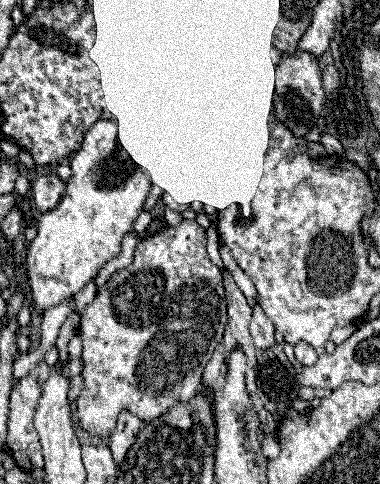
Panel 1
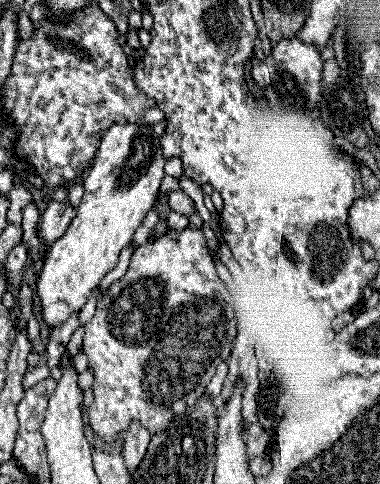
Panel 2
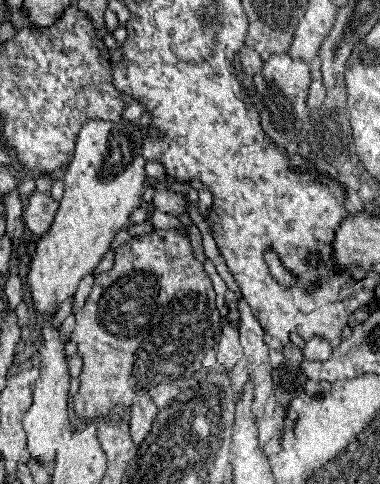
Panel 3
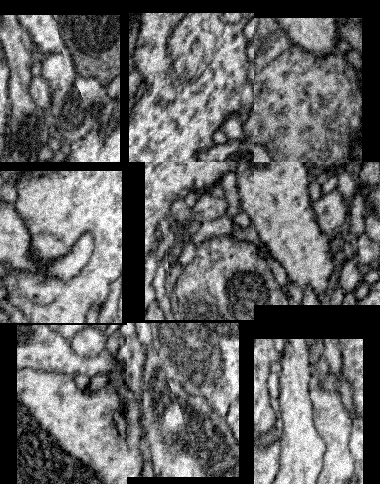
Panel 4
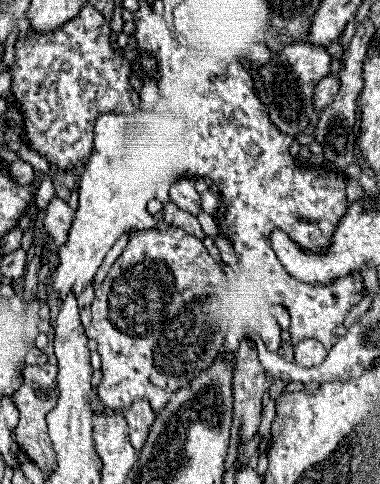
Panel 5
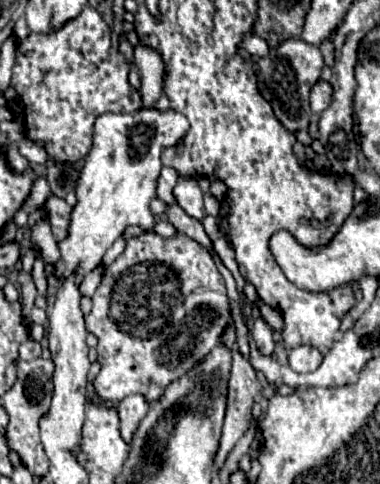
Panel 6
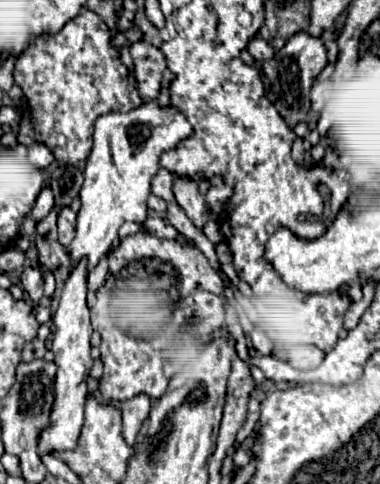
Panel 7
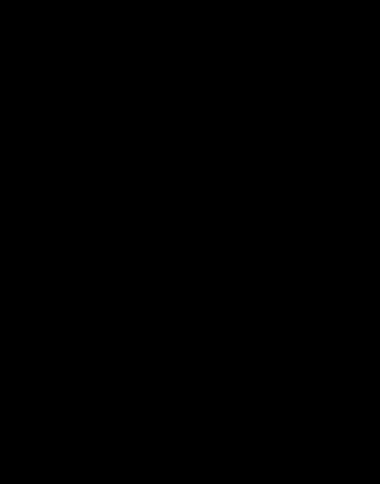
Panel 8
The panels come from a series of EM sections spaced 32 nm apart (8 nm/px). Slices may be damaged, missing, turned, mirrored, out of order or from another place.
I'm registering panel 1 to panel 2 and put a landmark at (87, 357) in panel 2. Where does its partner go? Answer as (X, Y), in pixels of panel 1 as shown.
(84, 339)

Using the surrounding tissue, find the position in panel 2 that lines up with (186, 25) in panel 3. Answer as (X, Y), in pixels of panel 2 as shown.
(200, 31)

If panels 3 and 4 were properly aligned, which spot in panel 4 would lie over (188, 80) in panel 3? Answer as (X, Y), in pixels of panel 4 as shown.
(184, 105)

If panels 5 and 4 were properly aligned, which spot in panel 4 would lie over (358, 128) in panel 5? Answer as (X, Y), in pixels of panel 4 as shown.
(9, 133)

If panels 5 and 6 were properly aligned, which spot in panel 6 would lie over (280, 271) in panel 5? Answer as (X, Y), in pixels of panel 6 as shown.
(279, 276)

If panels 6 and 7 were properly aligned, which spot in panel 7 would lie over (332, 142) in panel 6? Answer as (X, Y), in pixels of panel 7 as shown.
(330, 134)

